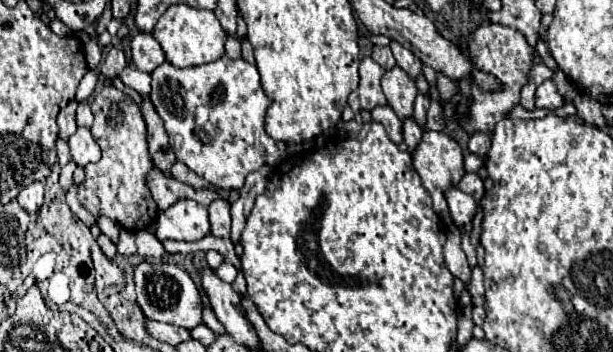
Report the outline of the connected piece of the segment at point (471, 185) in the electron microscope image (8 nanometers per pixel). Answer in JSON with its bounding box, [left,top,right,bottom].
[457,174,485,202]

